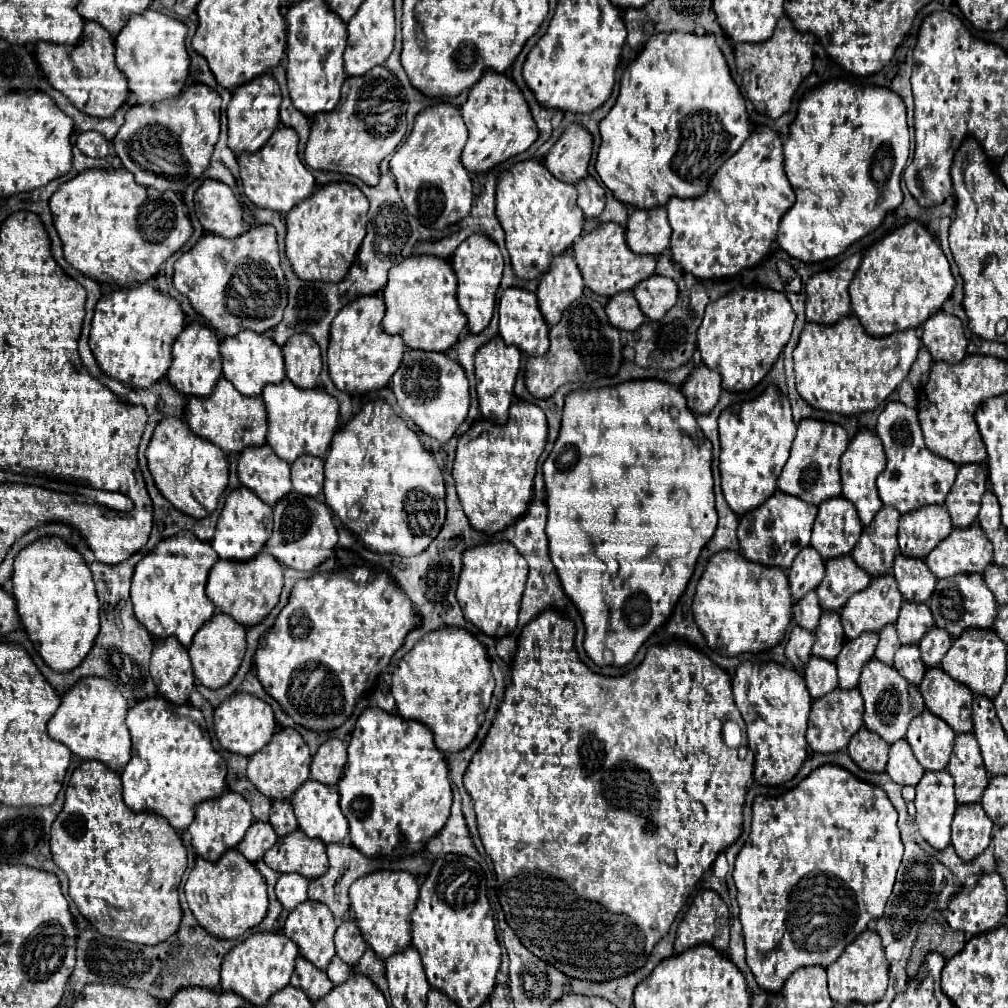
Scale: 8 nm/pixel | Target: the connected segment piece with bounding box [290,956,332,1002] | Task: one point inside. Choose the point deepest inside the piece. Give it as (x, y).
(314, 982)

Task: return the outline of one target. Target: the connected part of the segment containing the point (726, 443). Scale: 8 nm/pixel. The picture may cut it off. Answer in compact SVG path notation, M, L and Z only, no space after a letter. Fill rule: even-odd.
M768 386L758 398L742 404L740 413L733 414L732 408L726 408L718 418L720 430L720 476L722 476L722 492L728 506L738 514L746 514L766 496L776 492L776 480L788 460L796 424L790 412L790 400L780 392L778 386Z

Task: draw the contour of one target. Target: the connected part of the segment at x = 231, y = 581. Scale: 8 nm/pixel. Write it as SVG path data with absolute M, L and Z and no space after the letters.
M260 552L258 556L246 562L218 560L208 574L206 594L218 610L230 614L242 626L254 626L262 622L262 618L278 604L282 590L282 574L284 566L278 564L278 560L274 560L274 556L266 552Z

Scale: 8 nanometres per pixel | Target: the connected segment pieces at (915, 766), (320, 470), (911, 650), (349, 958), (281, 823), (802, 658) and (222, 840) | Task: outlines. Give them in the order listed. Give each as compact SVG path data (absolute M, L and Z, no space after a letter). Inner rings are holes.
M898 740L896 744L890 746L890 758L886 764L886 772L896 784L916 786L924 774L924 768L912 754L910 744L906 740Z
M300 456L292 462L292 488L306 496L318 496L324 484L324 460L316 456Z
M906 644L906 646L900 646L896 656L894 656L894 668L898 668L898 672L910 680L912 684L920 684L922 682L922 676L926 672L926 666L922 664L920 660L920 650L916 644Z
M350 920L338 926L334 942L336 942L336 954L350 966L354 966L366 950L366 940L362 938L356 922Z
M272 800L270 824L274 826L278 836L286 836L286 834L298 830L298 822L296 822L296 816L292 812L290 800Z
M794 626L786 644L786 658L796 666L804 666L810 658L810 650L814 644L814 634L806 632L802 626Z
M226 790L222 796L200 802L194 806L194 822L190 824L188 832L192 836L192 846L196 850L198 856L216 862L220 860L220 856L228 850L228 848L236 848L240 844L240 840L244 838L246 830L250 828L250 824L254 822L252 812L250 812L250 804L244 800L242 794L238 792L230 792Z

